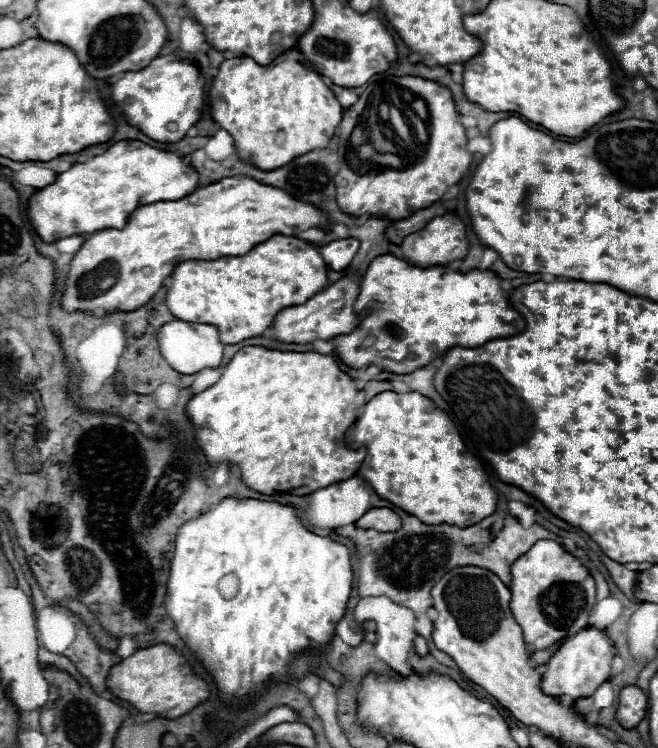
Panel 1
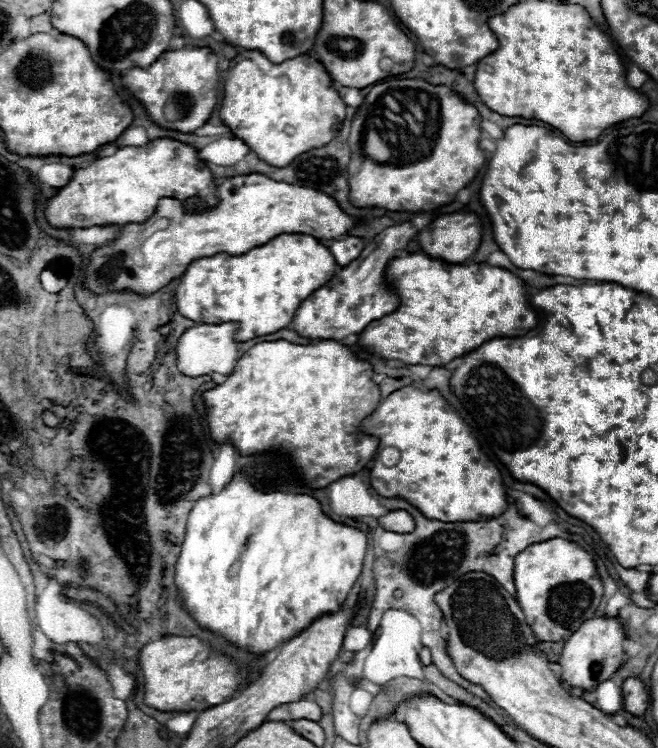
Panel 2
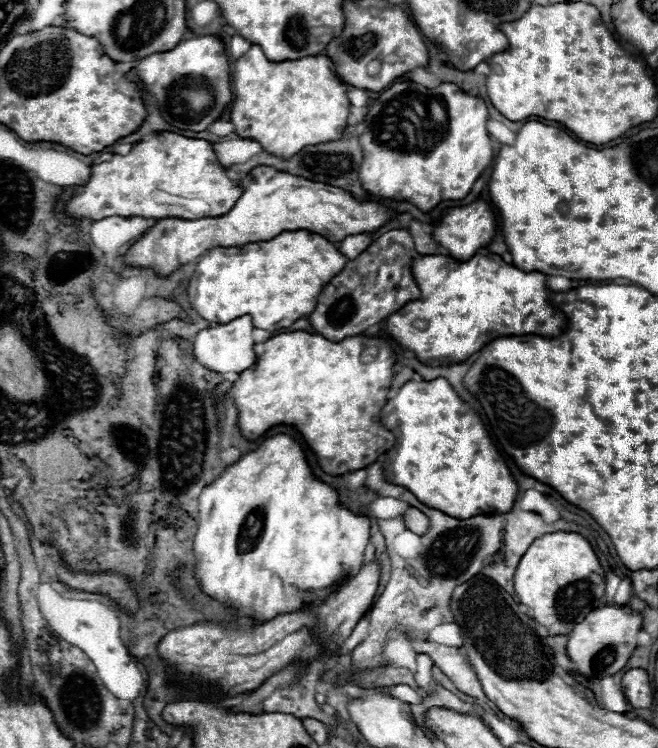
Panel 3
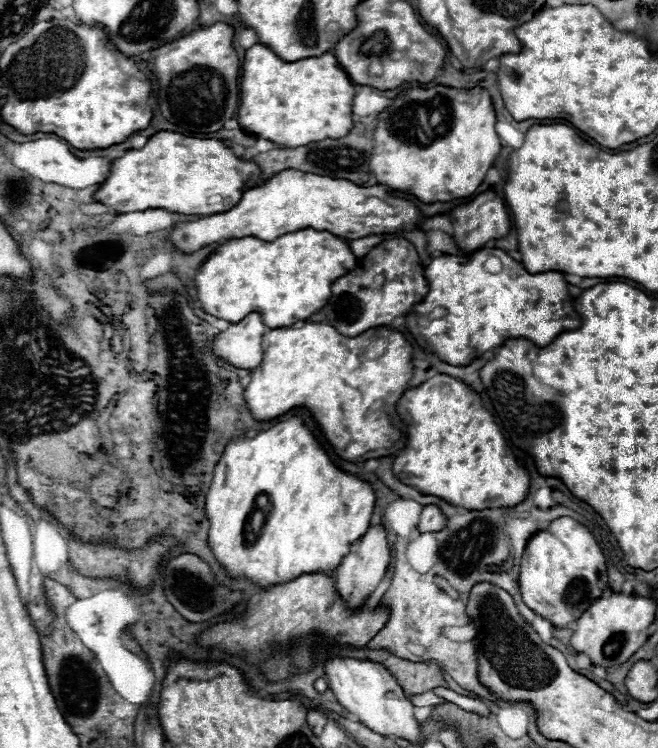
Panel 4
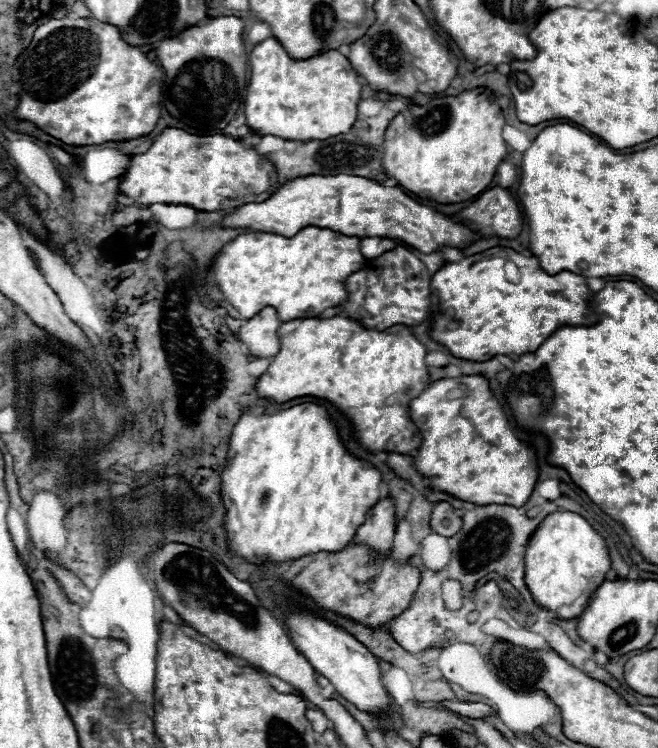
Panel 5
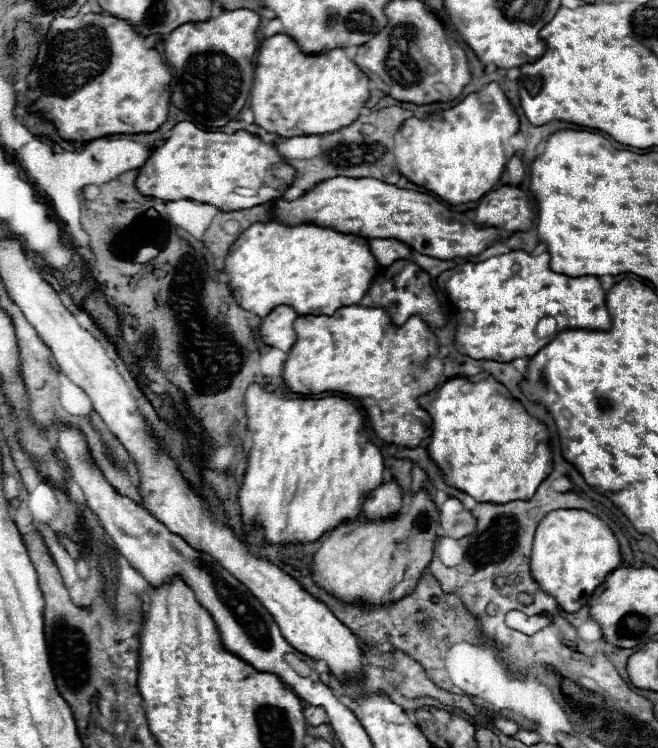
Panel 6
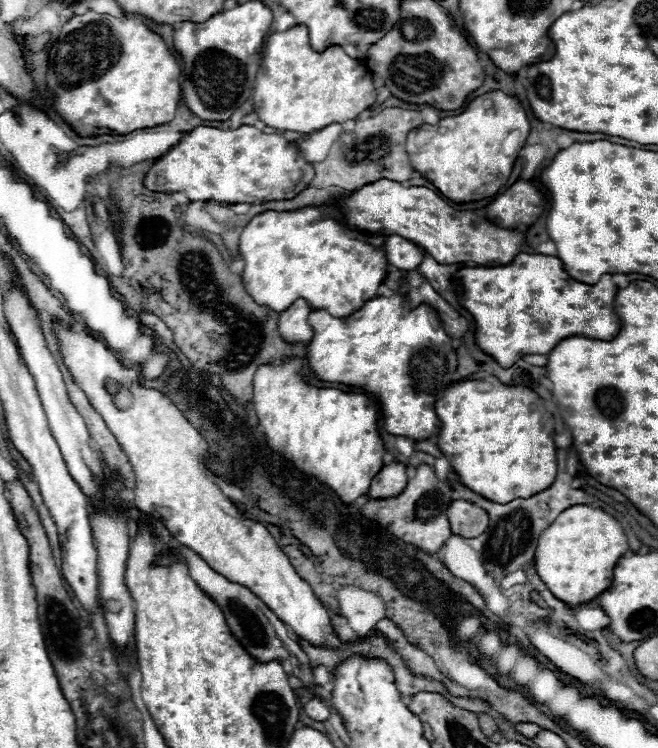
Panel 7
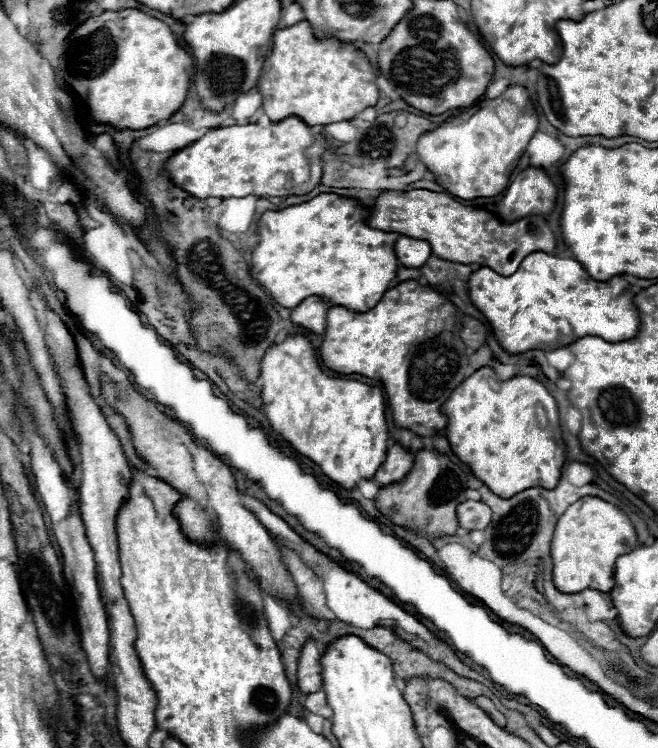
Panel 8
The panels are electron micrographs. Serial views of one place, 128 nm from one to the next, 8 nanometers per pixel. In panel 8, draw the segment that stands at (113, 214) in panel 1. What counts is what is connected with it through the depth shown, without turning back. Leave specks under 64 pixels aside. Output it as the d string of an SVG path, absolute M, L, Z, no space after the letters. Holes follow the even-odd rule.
M290 116L282 122L272 122L268 128L260 124L246 124L246 126L226 126L208 130L202 138L188 144L186 148L172 154L164 166L168 178L184 188L188 194L196 198L244 198L244 196L300 196L314 186L320 184L322 178L322 160L320 154L326 150L326 140L316 134L310 134L310 128Z

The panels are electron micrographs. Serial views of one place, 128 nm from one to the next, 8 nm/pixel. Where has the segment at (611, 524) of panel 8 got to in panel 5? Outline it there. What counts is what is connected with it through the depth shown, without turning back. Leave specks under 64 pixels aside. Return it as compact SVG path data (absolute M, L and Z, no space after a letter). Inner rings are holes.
M568 510L546 516L542 524L536 528L536 532L532 534L524 554L524 582L532 594L532 600L542 608L554 612L558 620L578 618L584 612L590 596L608 578L608 572L610 572L610 556L604 538L580 514Z

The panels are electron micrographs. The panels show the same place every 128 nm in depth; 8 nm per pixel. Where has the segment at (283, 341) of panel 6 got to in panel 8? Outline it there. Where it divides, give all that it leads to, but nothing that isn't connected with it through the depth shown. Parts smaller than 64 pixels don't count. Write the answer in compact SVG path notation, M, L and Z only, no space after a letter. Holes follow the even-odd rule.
M310 296L310 298L302 300L296 308L292 308L290 322L308 332L322 334L326 328L326 312L330 306L332 306L330 302L324 302L318 296Z

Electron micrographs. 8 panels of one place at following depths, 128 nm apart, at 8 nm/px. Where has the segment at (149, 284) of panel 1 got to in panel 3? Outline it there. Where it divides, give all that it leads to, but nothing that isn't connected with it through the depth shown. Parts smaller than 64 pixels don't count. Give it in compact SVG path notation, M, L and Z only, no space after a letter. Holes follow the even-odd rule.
M258 166L248 172L240 180L240 188L240 198L232 210L222 216L200 220L160 218L148 232L142 234L140 240L128 248L124 262L134 268L152 268L158 276L166 278L180 266L200 258L210 248L240 248L250 242L266 242L284 230L308 230L324 236L330 242L340 242L344 236L356 232L372 232L392 218L392 212L372 200L360 202L340 188L278 172L270 166Z

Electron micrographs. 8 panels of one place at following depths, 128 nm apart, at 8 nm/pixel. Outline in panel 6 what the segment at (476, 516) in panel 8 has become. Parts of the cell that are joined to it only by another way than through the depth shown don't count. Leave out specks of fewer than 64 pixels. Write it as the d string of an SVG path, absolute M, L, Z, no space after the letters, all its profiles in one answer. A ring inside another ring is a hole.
M448 498L440 506L440 528L448 538L464 538L474 532L476 518L468 510L464 510L460 500Z

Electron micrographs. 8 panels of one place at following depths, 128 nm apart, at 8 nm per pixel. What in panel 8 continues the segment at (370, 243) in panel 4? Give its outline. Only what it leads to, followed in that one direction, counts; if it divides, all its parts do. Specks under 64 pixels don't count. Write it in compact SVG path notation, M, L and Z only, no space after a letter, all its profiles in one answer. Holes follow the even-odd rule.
M400 236L396 240L394 252L396 252L396 258L400 260L400 264L406 268L420 268L432 256L430 244L426 240L416 240L416 238L408 238L408 236Z

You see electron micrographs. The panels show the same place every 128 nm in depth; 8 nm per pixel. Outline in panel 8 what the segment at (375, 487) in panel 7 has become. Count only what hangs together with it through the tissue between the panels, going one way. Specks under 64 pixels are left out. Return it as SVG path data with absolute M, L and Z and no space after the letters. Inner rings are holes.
M392 444L388 448L384 464L374 474L374 480L380 488L394 484L396 480L402 480L410 472L412 464L414 464L414 454L408 452L406 448L402 448L400 444Z

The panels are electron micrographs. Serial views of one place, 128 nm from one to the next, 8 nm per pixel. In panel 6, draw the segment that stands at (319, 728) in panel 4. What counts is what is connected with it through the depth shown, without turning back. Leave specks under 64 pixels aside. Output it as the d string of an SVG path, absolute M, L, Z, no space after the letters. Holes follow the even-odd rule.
M308 706L304 710L304 716L306 716L306 722L310 726L320 726L320 724L328 724L328 716L326 712L320 708L320 706Z

